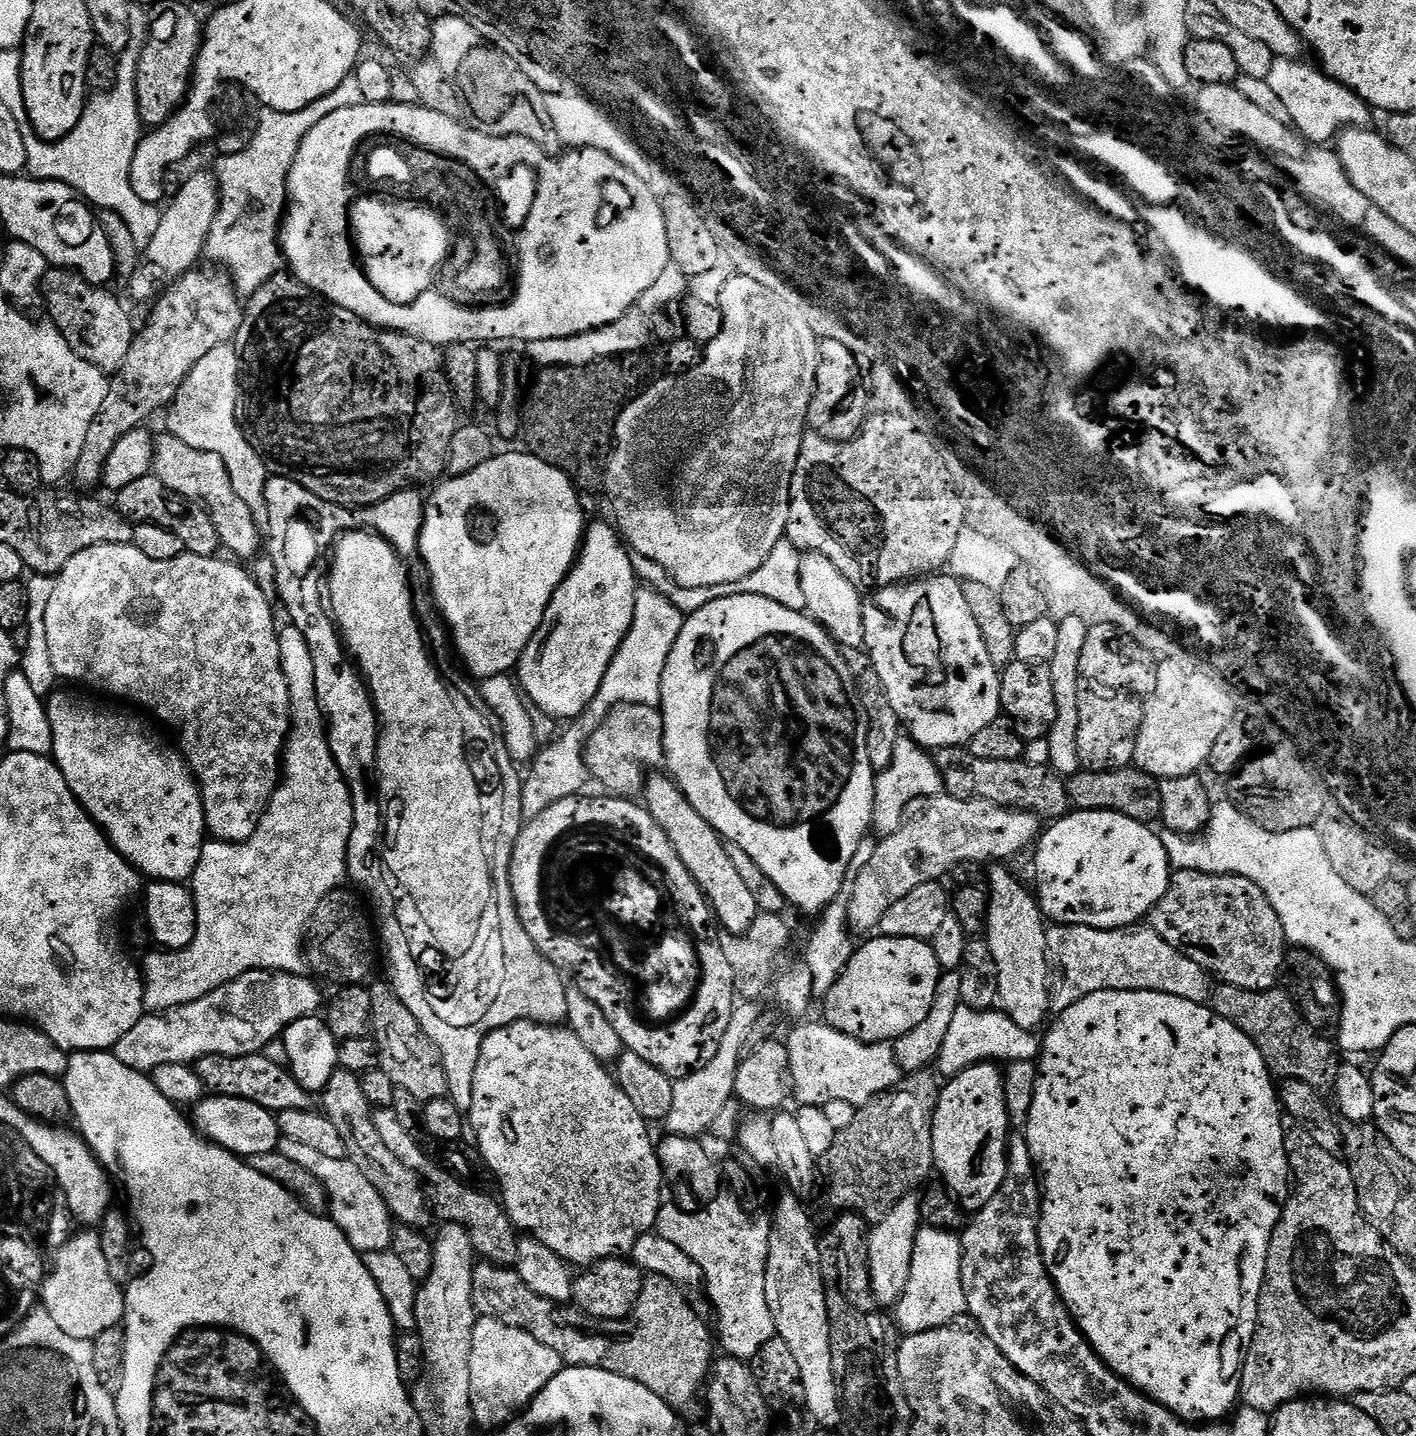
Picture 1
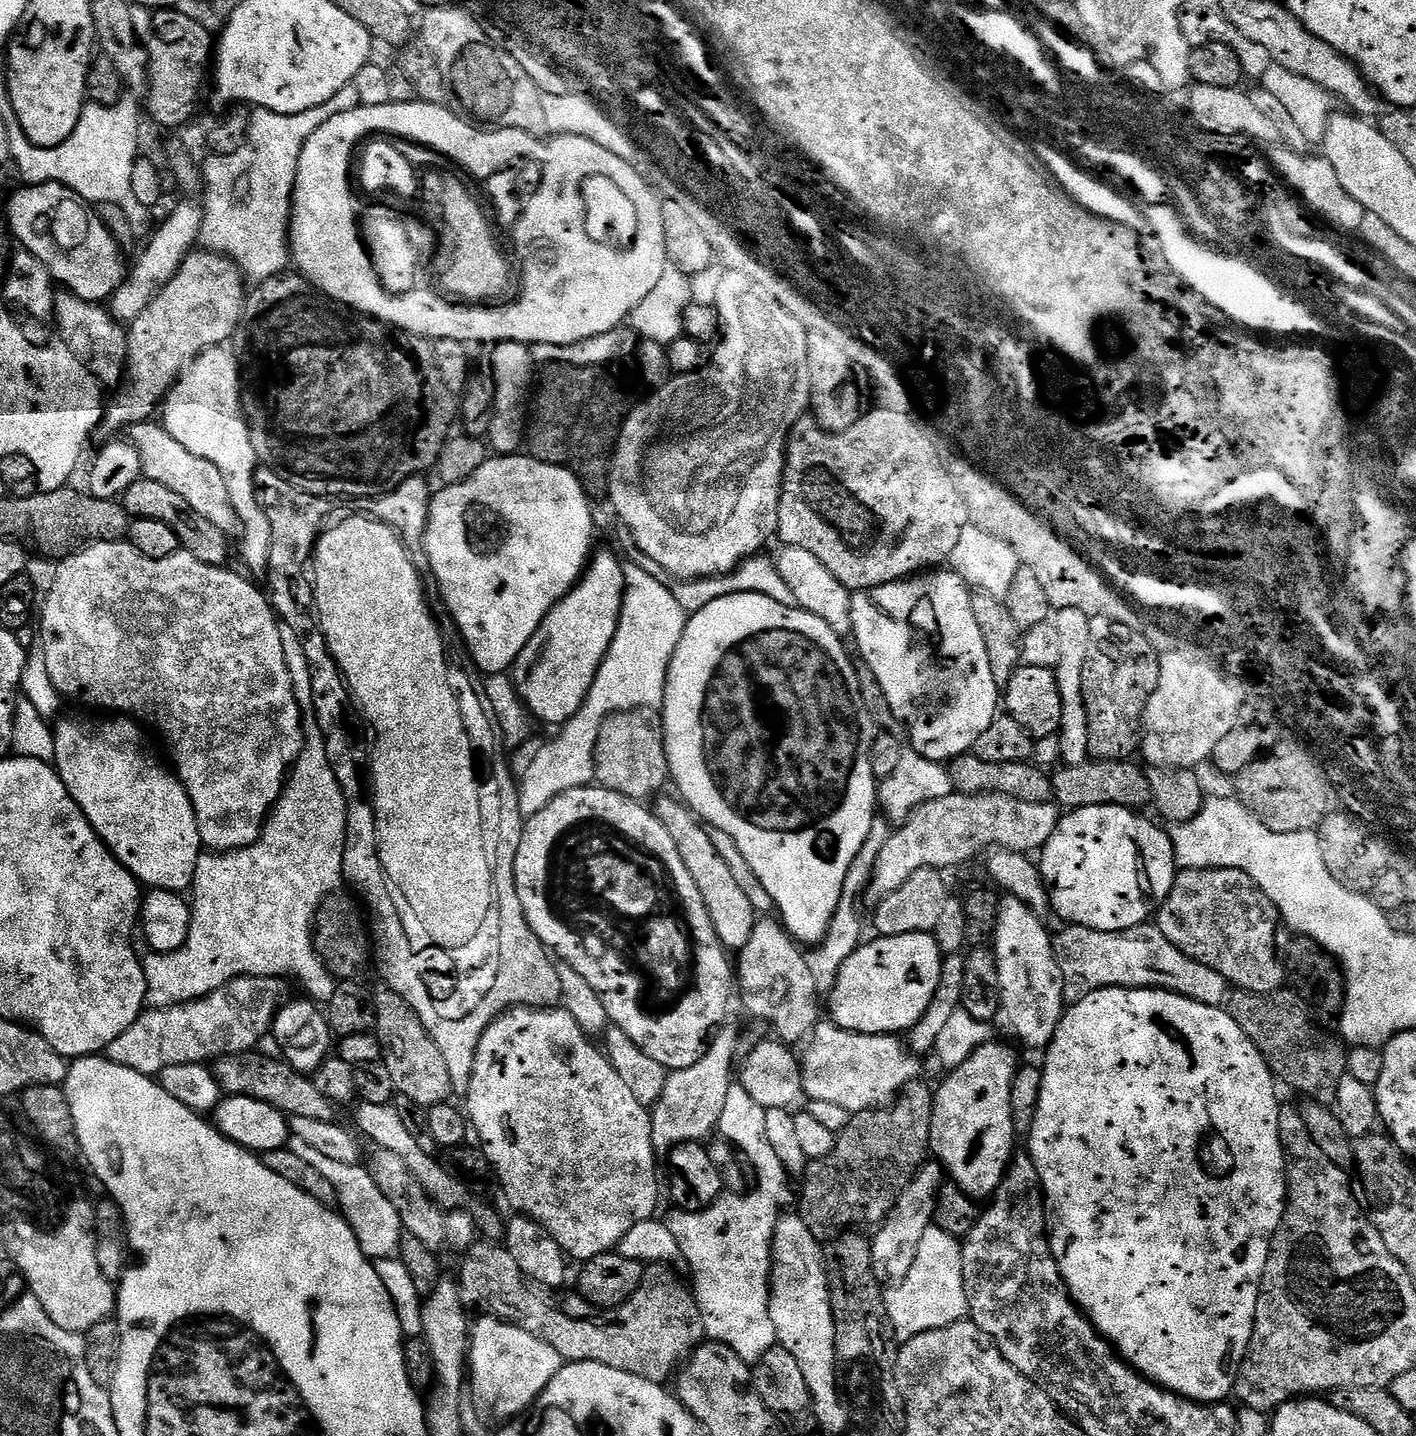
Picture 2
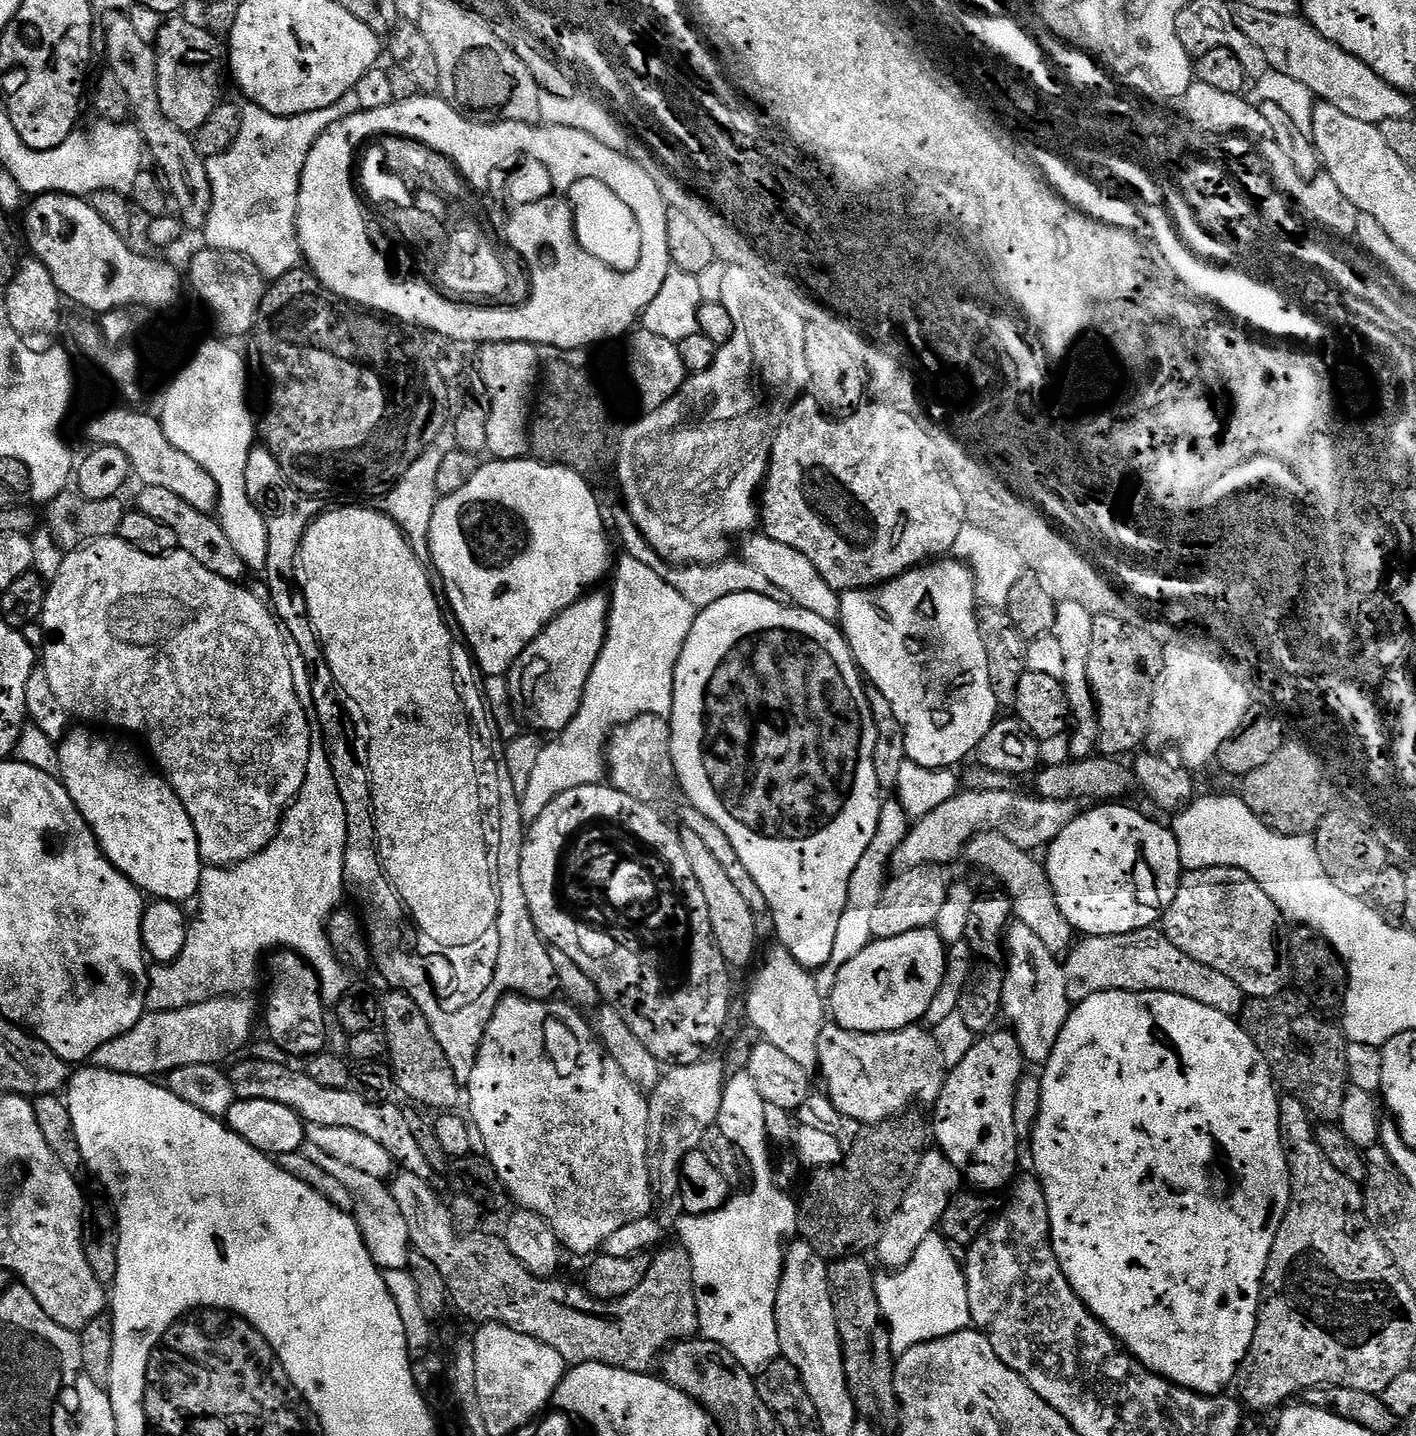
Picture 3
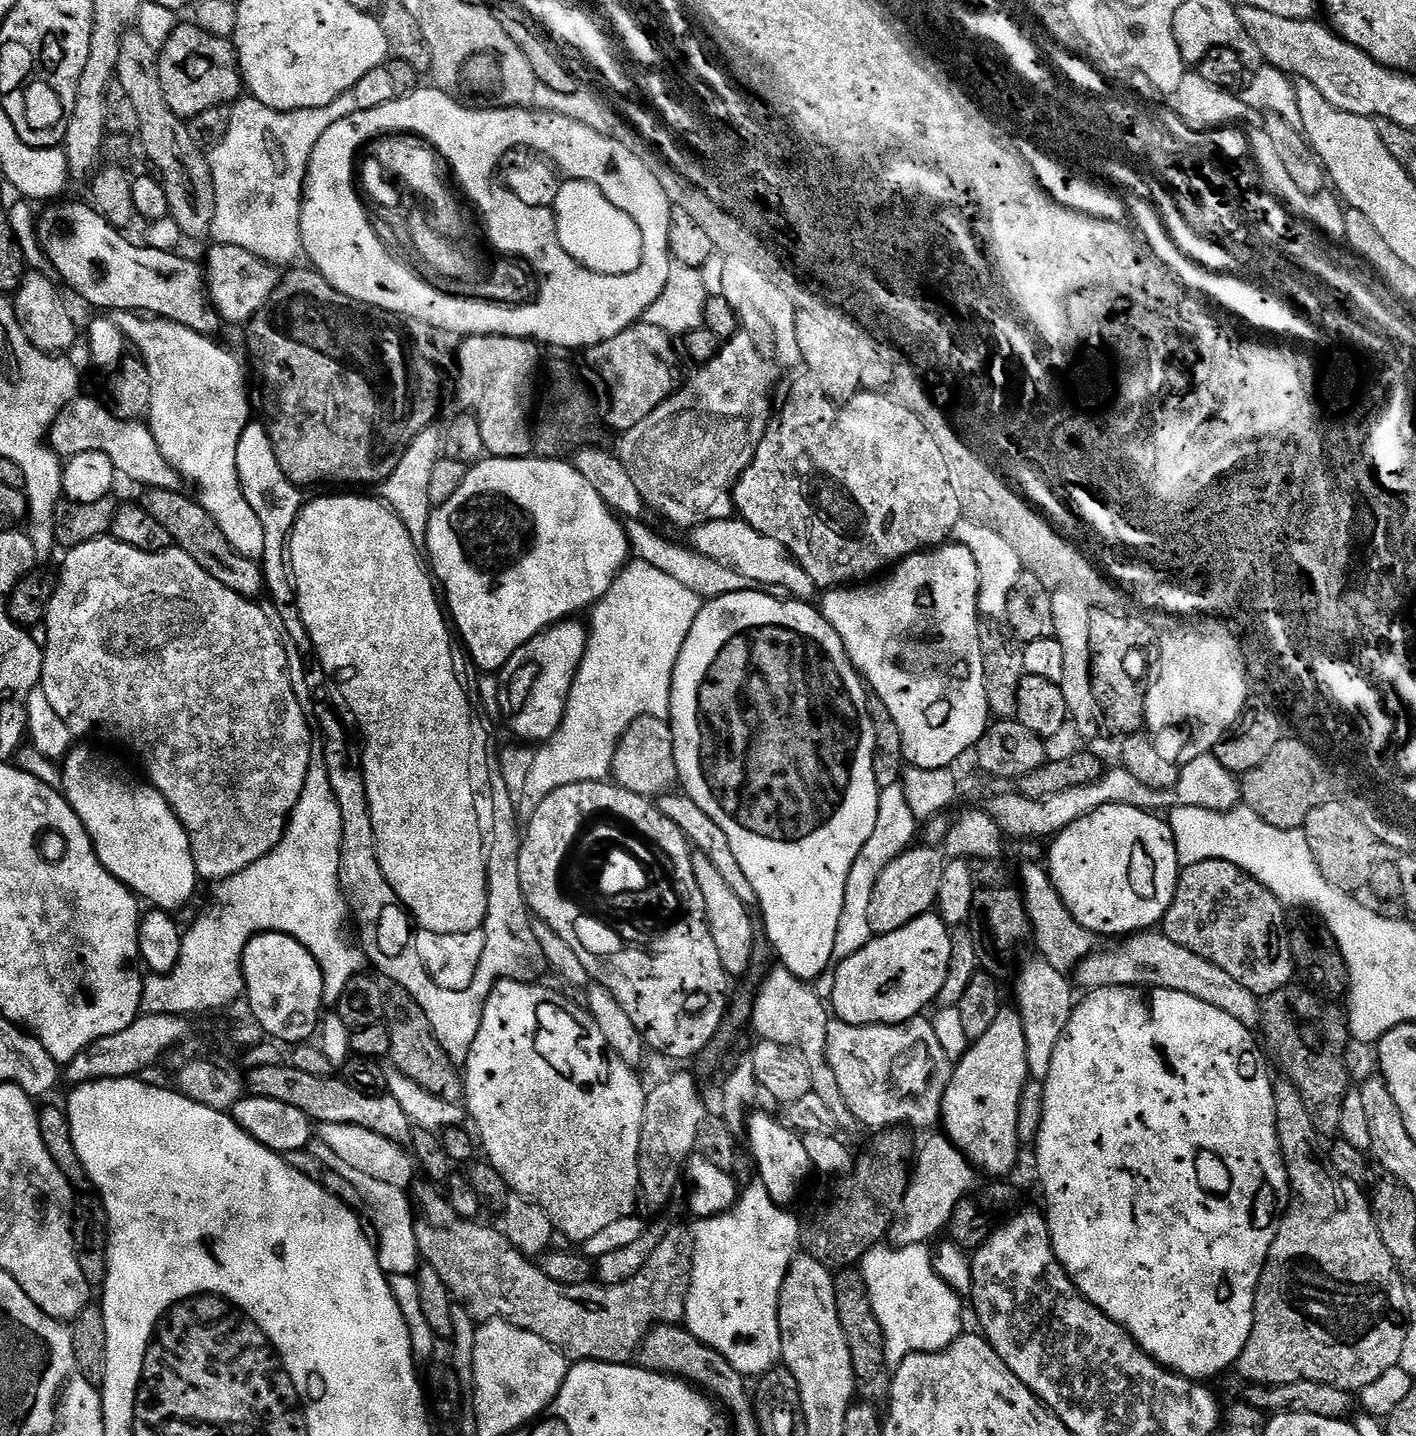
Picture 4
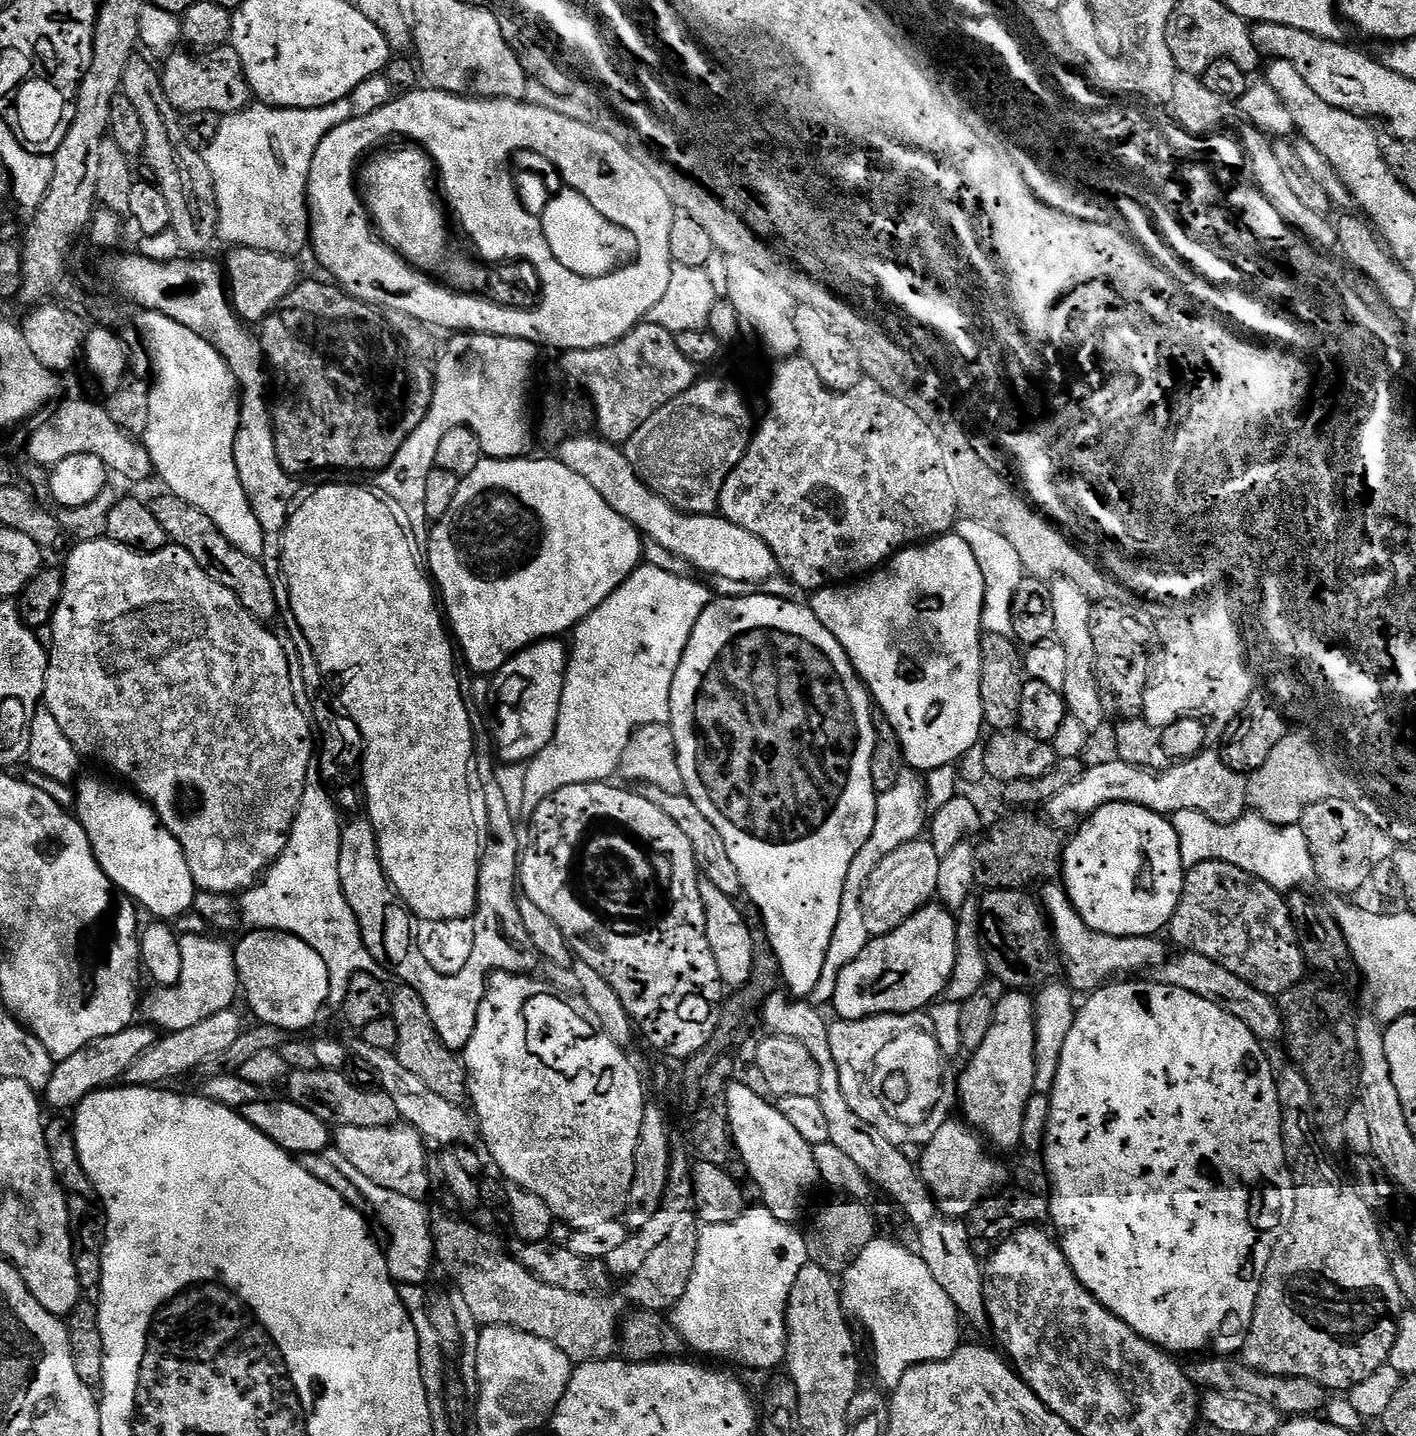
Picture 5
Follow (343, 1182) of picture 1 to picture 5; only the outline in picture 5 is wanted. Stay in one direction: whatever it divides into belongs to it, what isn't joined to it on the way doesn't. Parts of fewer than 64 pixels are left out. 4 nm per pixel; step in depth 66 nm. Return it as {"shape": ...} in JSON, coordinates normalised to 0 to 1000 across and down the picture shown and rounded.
{"shape":[[[237,798],[229,800],[228,805],[241,815],[260,836],[260,841],[266,843],[270,854],[274,857],[274,866],[273,866],[273,874],[274,875],[274,886],[280,895],[298,894],[302,895],[302,885],[306,883],[306,870],[305,868],[305,853],[306,850],[302,850],[302,844],[297,836],[292,834],[287,834],[287,831],[278,831],[278,829],[273,829],[273,826],[267,826],[267,823],[261,823],[256,815],[252,815]]]}

